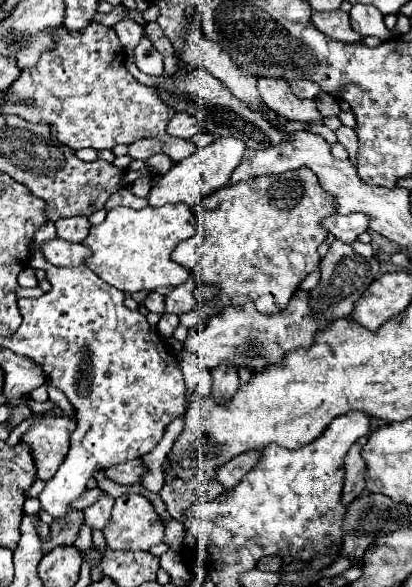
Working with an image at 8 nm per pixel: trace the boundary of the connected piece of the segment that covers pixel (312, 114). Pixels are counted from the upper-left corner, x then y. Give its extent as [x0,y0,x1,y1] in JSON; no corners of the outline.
[259,77,337,143]

